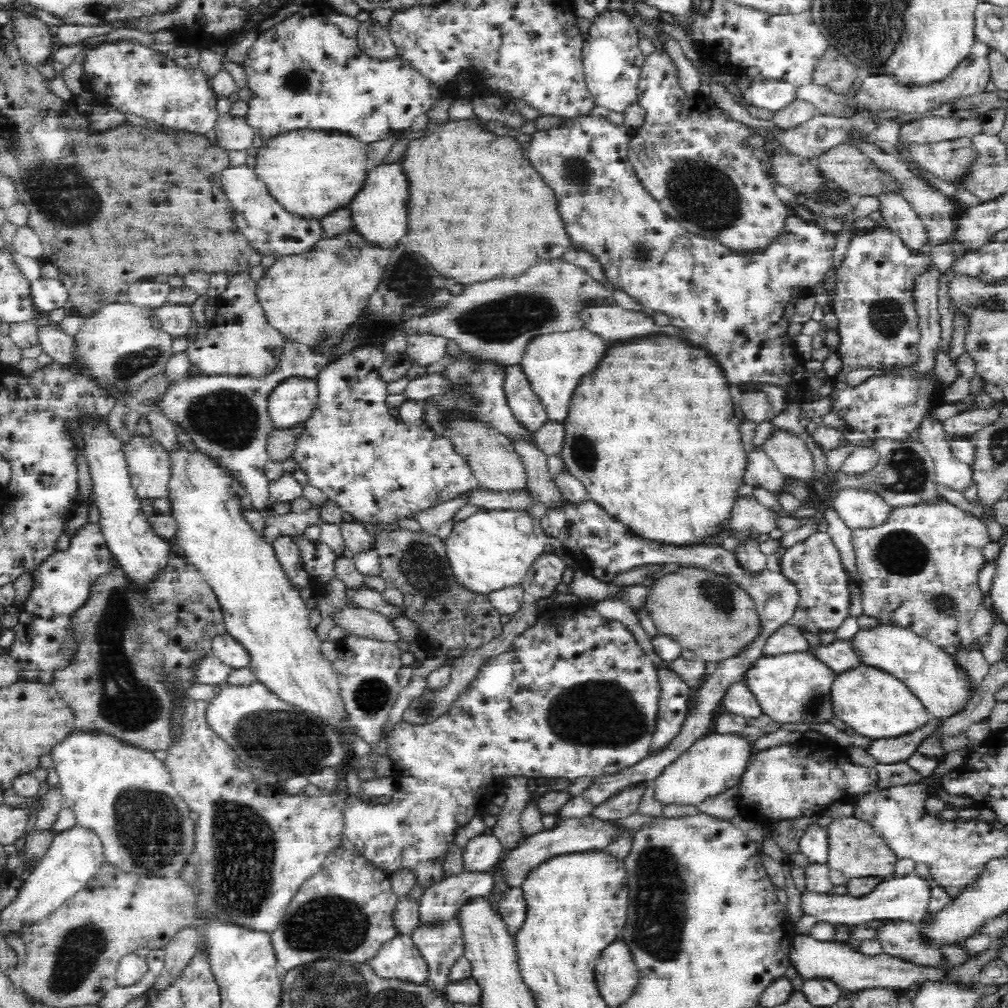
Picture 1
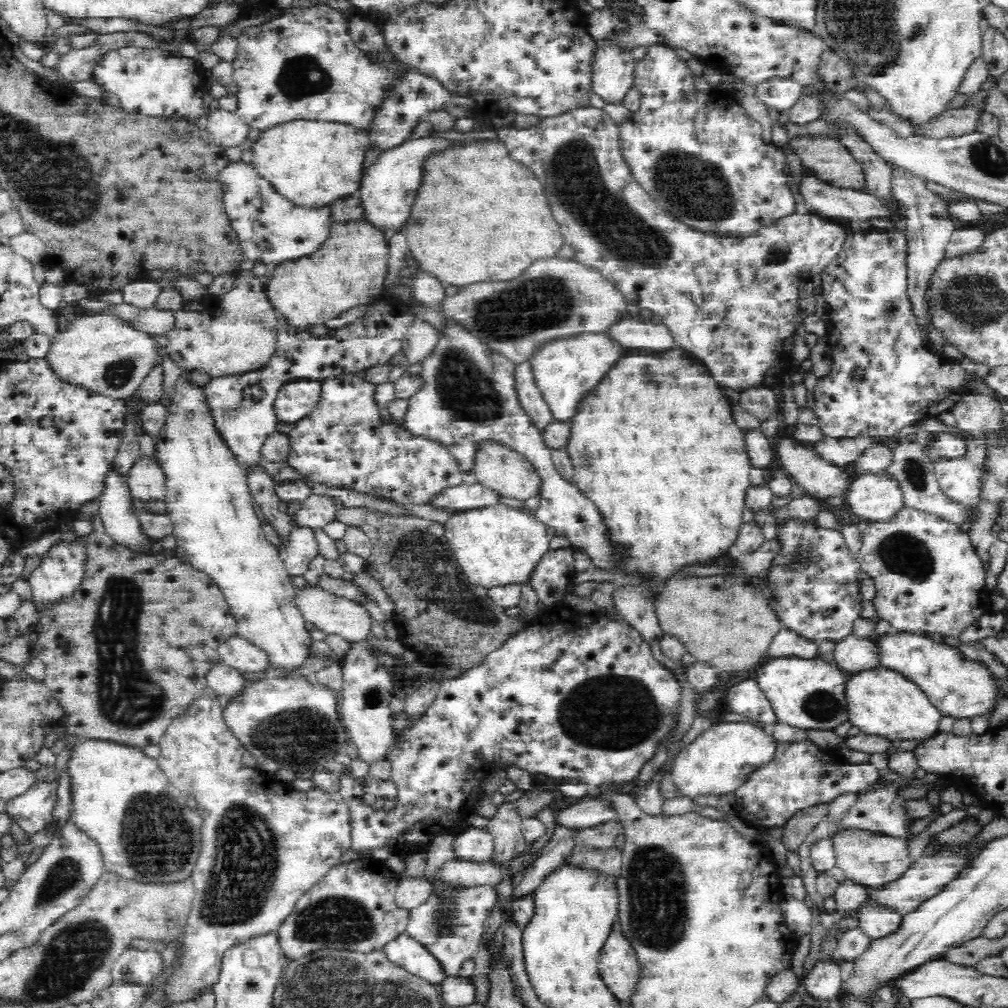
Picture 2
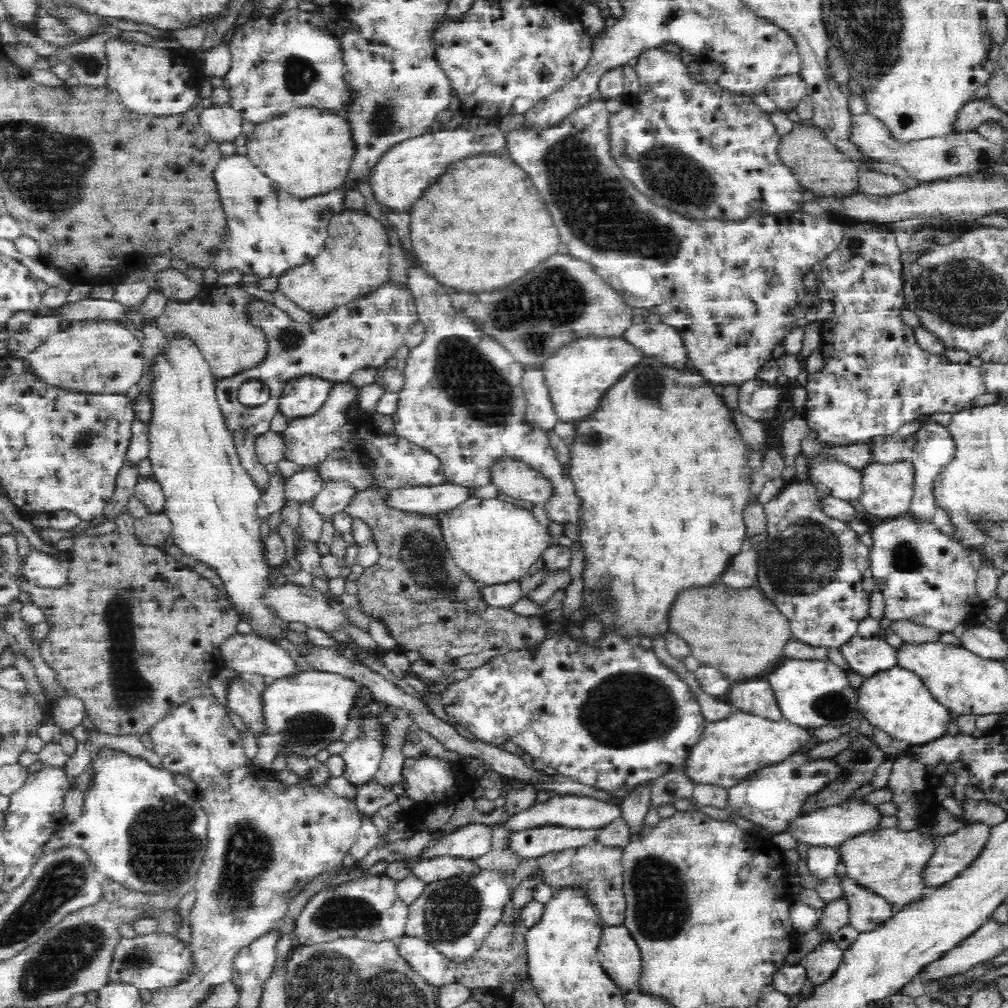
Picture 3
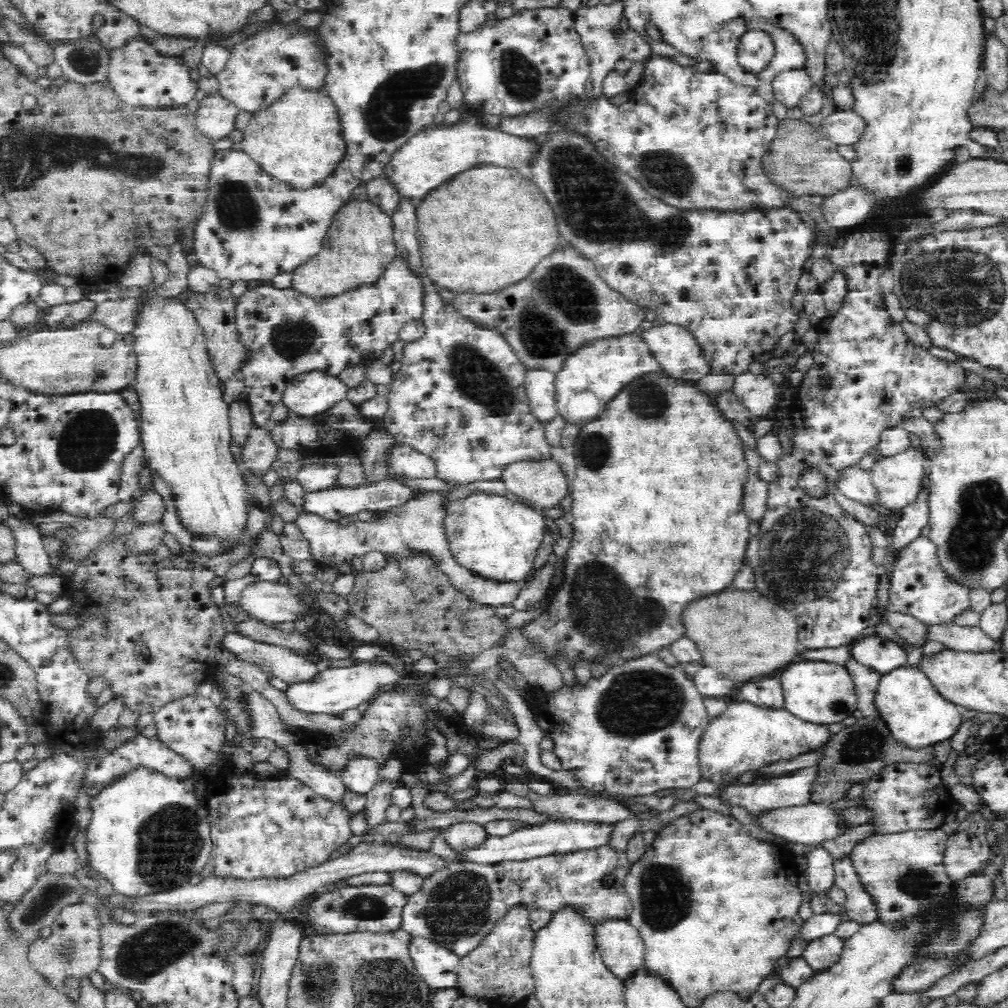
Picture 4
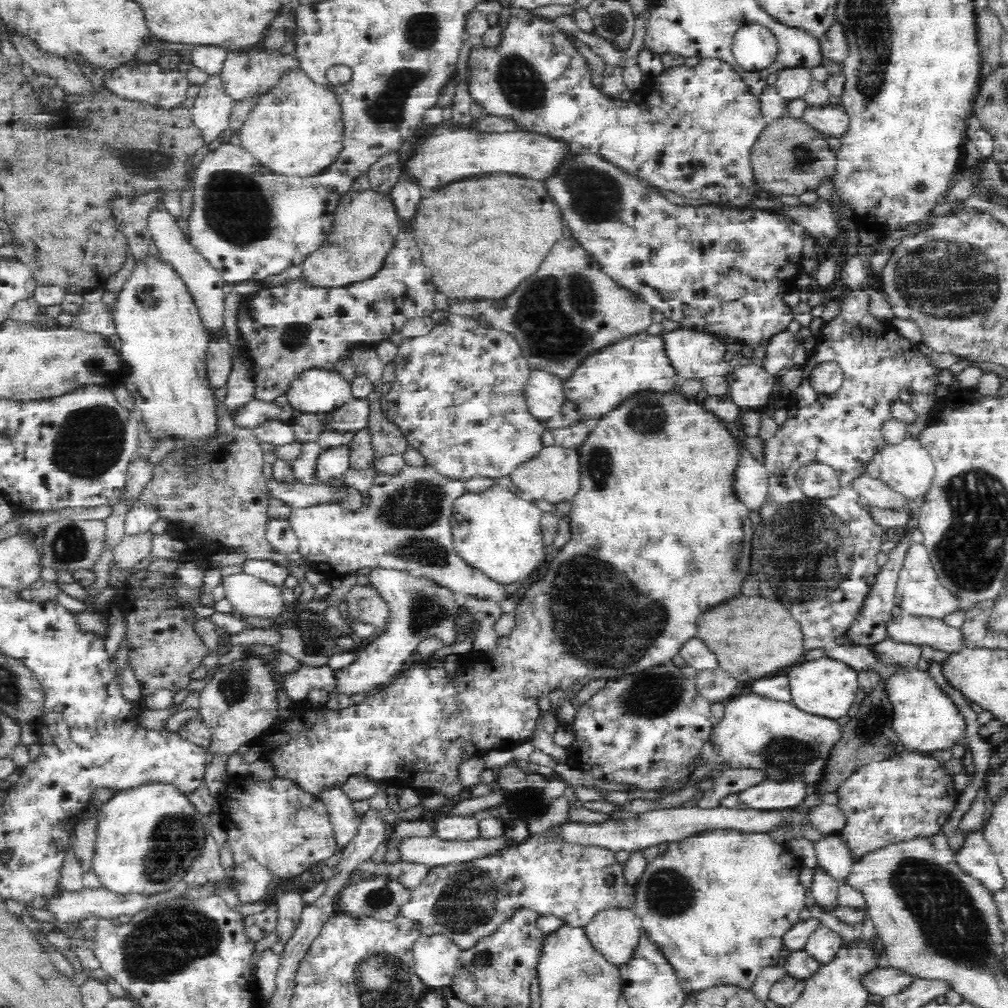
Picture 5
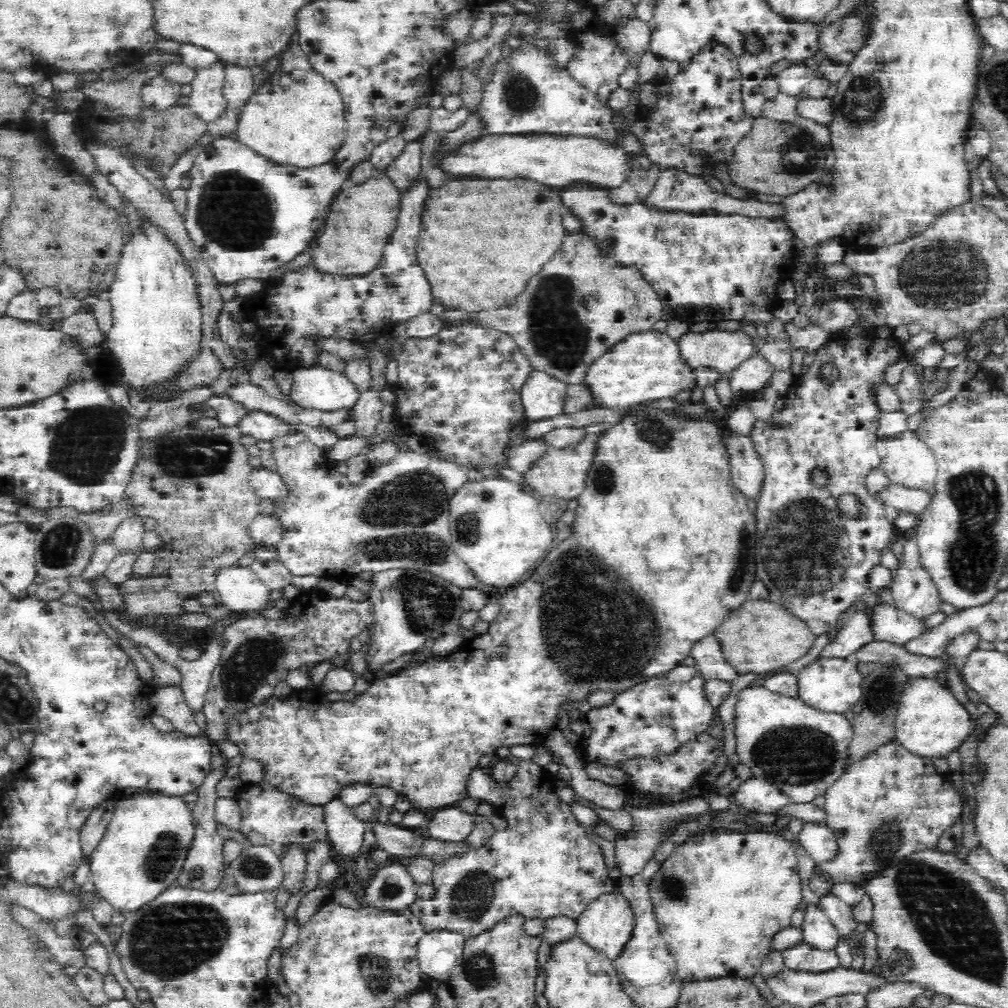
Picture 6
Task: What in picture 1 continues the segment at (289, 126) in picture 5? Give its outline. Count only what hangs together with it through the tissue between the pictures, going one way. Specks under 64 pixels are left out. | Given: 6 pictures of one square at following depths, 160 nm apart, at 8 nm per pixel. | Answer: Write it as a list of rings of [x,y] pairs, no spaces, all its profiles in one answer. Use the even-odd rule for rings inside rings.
[[[311,128],[292,129],[279,132],[264,142],[258,149],[253,169],[284,209],[304,218],[321,219],[336,209],[349,206],[363,187],[368,172],[367,152],[365,144],[352,135]]]

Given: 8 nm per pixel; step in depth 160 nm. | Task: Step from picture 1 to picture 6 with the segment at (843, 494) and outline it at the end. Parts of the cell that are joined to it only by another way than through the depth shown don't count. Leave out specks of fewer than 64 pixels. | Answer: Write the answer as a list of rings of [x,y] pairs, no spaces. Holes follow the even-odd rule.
[[[906,429],[896,437],[884,438],[885,474],[891,483],[935,492],[937,463],[934,454],[915,432]]]

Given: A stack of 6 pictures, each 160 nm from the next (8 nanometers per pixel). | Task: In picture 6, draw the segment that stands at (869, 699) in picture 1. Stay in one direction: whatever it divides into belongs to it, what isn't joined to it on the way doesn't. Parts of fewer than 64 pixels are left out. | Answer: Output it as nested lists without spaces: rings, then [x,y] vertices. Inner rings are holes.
[[[911,677],[906,682],[895,719],[896,743],[917,757],[934,761],[936,758],[947,758],[968,739],[968,734],[971,733],[970,714],[954,697],[950,688],[941,685],[934,678]]]

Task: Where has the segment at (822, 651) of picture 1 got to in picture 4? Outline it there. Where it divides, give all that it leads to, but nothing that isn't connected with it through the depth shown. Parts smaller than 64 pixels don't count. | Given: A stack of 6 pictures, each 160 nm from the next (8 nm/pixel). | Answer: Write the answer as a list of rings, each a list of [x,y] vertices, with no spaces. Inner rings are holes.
[[[878,634],[856,639],[850,651],[856,661],[883,675],[905,667],[908,662],[908,654],[902,645],[894,643],[887,637],[879,637]]]

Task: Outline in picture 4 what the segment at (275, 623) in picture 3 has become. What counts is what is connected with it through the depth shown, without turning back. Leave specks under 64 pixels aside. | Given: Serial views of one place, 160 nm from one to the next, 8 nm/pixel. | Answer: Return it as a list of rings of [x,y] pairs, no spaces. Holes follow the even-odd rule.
[[[146,292],[135,298],[130,334],[134,338],[131,349],[136,363],[135,377],[130,386],[138,395],[138,420],[145,459],[172,491],[182,525],[192,533],[193,538],[215,536],[218,540],[233,541],[247,524],[246,489],[240,468],[231,454],[228,402],[224,400],[220,381],[207,353],[203,330],[194,311],[176,296],[166,298]]]

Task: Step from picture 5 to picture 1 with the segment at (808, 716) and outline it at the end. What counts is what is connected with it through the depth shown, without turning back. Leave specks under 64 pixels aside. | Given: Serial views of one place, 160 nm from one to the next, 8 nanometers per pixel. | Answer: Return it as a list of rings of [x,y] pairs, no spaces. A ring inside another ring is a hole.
[[[708,733],[684,749],[680,756],[666,765],[662,774],[653,780],[656,799],[663,805],[676,803],[696,806],[707,798],[718,796],[734,786],[739,786],[754,754],[754,743],[742,733]]]

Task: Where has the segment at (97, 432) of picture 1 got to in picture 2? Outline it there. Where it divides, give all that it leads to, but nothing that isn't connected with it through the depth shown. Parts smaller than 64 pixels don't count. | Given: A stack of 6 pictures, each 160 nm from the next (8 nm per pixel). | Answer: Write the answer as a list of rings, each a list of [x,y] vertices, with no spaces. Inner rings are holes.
[[[114,468],[107,479],[107,488],[99,503],[99,516],[103,522],[105,532],[114,541],[126,545],[140,553],[152,552],[150,539],[139,530],[138,516],[132,507],[132,496],[128,489],[128,482],[114,473]]]

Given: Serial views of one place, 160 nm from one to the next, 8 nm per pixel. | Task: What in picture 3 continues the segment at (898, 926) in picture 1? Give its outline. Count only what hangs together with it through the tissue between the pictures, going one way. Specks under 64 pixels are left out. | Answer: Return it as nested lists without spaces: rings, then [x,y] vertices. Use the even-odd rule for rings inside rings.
[[[851,876],[839,878],[842,897],[849,910],[849,925],[859,933],[876,930],[881,923],[892,918],[892,906],[881,896],[857,883]]]

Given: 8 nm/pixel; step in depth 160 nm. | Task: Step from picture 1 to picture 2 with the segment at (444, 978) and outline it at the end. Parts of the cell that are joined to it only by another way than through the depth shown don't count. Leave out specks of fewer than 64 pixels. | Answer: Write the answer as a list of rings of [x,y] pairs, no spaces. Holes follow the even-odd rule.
[[[488,883],[471,887],[432,889],[428,898],[409,910],[406,933],[420,942],[444,967],[447,976],[456,976],[464,962],[474,959],[490,910],[496,906],[495,886]]]

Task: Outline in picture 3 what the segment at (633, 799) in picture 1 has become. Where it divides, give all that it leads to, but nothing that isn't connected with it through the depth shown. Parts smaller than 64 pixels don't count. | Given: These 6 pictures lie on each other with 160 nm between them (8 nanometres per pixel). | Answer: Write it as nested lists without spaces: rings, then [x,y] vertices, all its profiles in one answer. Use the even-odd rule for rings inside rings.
[[[556,795],[546,802],[535,802],[501,823],[505,832],[522,832],[522,830],[540,826],[555,826],[577,828],[582,830],[597,829],[610,824],[612,820],[621,816],[620,802],[610,802],[584,795]]]

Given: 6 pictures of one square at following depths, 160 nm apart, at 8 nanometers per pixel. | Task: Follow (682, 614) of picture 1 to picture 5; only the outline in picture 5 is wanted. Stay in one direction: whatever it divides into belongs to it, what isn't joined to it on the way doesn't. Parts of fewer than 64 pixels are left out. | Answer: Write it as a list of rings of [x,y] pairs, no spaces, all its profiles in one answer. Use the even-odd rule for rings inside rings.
[[[740,596],[726,604],[712,608],[700,618],[698,638],[716,652],[720,666],[740,682],[758,680],[762,676],[778,674],[786,666],[799,664],[804,650],[801,624],[781,602]]]

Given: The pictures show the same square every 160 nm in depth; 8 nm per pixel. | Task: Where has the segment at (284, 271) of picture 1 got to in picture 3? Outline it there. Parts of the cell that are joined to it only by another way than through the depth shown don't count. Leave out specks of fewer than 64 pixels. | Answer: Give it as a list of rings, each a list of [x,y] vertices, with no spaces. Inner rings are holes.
[[[344,209],[332,215],[327,228],[328,238],[316,258],[284,272],[277,279],[279,292],[303,310],[320,317],[341,304],[350,302],[368,291],[376,290],[388,280],[390,272],[390,240],[384,224],[362,210]]]

